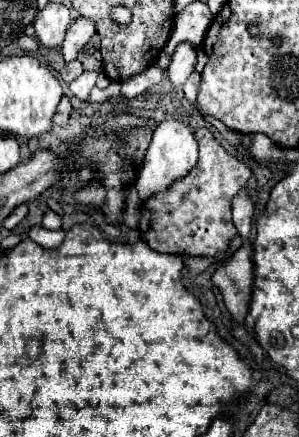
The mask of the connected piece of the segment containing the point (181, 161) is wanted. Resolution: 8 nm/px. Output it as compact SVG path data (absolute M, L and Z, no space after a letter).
M166 120L162 124L158 124L152 134L150 146L144 154L144 162L138 170L138 178L136 178L136 188L138 188L140 200L146 200L148 196L162 192L162 188L168 188L168 184L182 178L184 174L188 174L188 170L194 168L196 160L198 160L198 144L194 140L192 130L184 122Z

